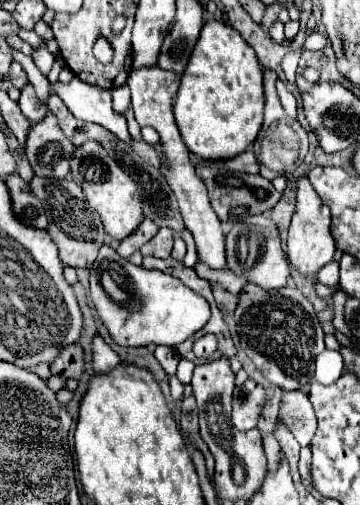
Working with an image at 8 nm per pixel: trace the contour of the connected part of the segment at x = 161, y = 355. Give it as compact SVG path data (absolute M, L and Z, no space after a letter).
M157 347L153 355L155 355L155 359L159 361L159 365L163 367L163 371L167 375L175 375L177 363L179 363L179 355L177 355L175 349L171 349L171 347Z

